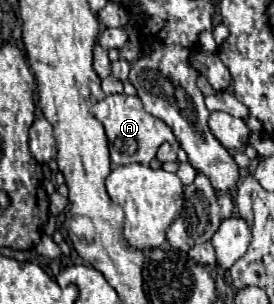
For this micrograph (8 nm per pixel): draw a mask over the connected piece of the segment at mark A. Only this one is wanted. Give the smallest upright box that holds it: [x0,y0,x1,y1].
[92,94,188,166]

